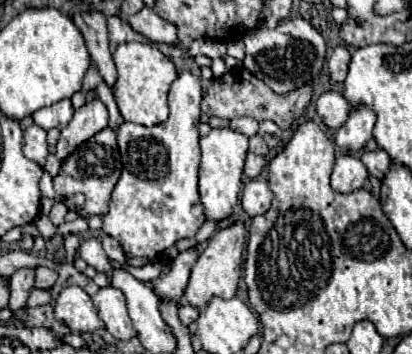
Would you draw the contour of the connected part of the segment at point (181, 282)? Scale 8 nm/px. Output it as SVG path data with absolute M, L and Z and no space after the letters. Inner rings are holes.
M196 246L188 248L186 252L180 252L170 264L164 266L162 274L156 278L156 282L152 280L152 288L160 298L168 298L168 300L180 300L184 294L184 288L188 284L190 278L190 270L198 260L198 250Z

